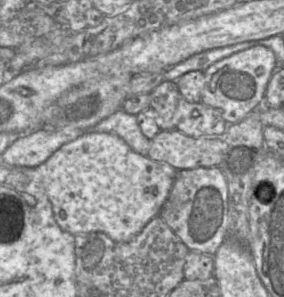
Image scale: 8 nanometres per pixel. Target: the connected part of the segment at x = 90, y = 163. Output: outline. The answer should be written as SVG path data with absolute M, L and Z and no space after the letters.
M86 132L62 145L36 172L62 230L74 236L103 232L115 242L127 242L159 215L178 171L136 153L115 134Z

